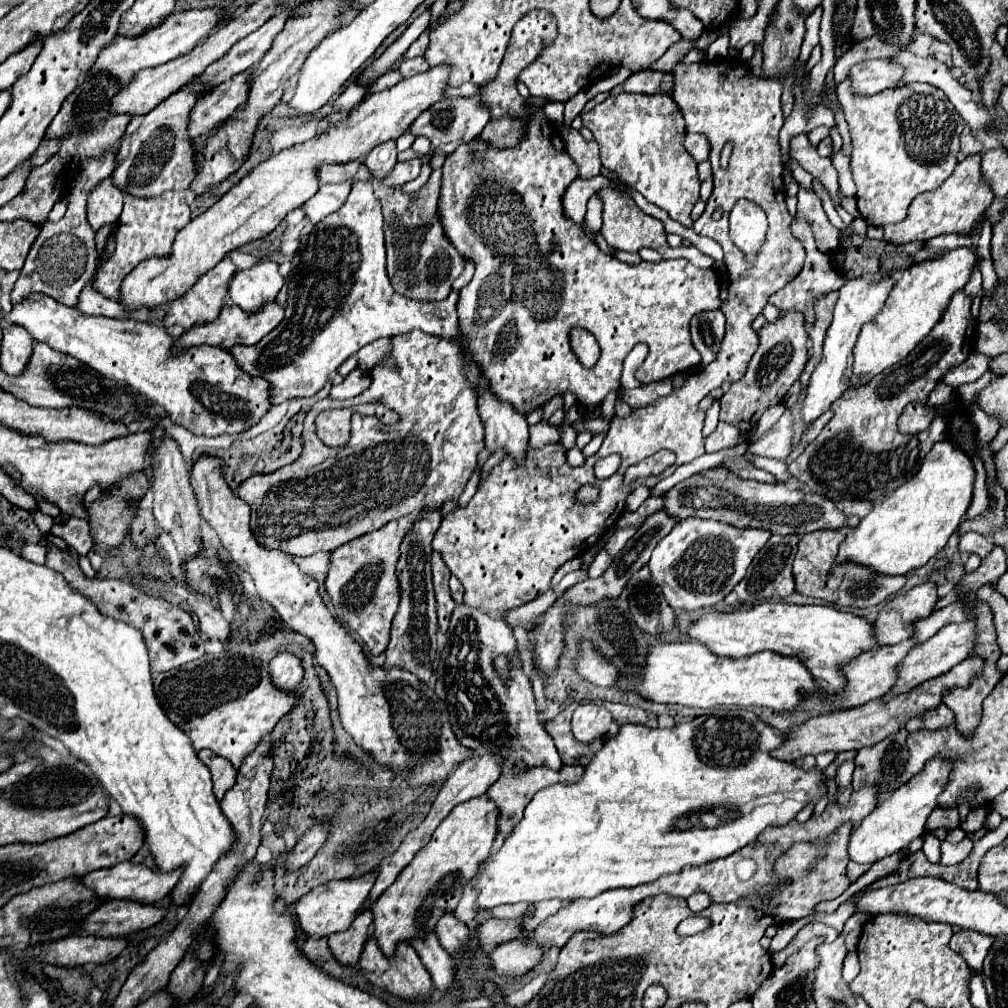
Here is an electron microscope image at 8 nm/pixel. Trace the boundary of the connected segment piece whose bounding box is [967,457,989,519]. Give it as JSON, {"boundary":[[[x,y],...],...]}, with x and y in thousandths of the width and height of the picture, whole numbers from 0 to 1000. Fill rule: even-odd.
{"boundary":[[[970,453],[963,455],[967,468],[968,474],[965,485],[965,496],[959,507],[960,515],[965,515],[966,513],[976,509],[980,502],[981,496],[978,486],[978,468],[977,464]]]}

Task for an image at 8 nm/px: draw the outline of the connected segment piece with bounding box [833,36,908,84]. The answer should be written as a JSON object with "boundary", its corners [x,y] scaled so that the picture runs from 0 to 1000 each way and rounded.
{"boundary":[[[870,36],[849,42],[837,56],[830,60],[826,68],[828,82],[835,81],[841,75],[841,68],[851,62],[886,57],[886,54],[891,54],[899,49],[901,47],[875,42]]]}

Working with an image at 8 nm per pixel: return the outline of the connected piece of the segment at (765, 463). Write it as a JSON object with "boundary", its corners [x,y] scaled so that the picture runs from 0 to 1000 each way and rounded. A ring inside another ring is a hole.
{"boundary":[[[739,449],[740,456],[745,458],[749,463],[758,465],[770,474],[771,479],[777,479],[786,474],[782,468],[782,460],[779,457],[772,457],[760,453],[747,452],[746,450]]]}

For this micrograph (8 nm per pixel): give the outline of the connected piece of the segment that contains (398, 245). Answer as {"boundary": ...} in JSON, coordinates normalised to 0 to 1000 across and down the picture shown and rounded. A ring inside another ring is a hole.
{"boundary":[[[430,169],[424,183],[412,190],[404,192],[400,188],[392,188],[378,196],[380,206],[380,228],[382,228],[382,244],[384,244],[384,274],[394,292],[402,292],[410,298],[441,298],[447,290],[451,276],[459,270],[459,254],[451,248],[451,244],[443,238],[438,226],[438,218],[434,216],[434,196],[438,187],[438,169]]]}

